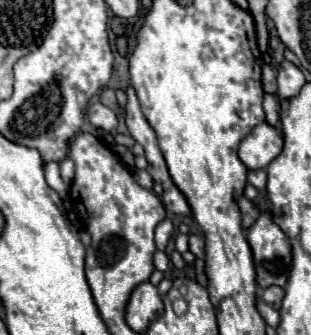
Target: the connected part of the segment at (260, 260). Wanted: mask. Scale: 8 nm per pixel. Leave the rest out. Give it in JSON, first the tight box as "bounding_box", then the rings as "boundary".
{"bounding_box":[246,214,292,286],"boundary":[[[262,214],[248,230],[246,238],[252,248],[258,286],[284,286],[292,260],[290,244],[286,234],[272,222],[270,214]]]}

